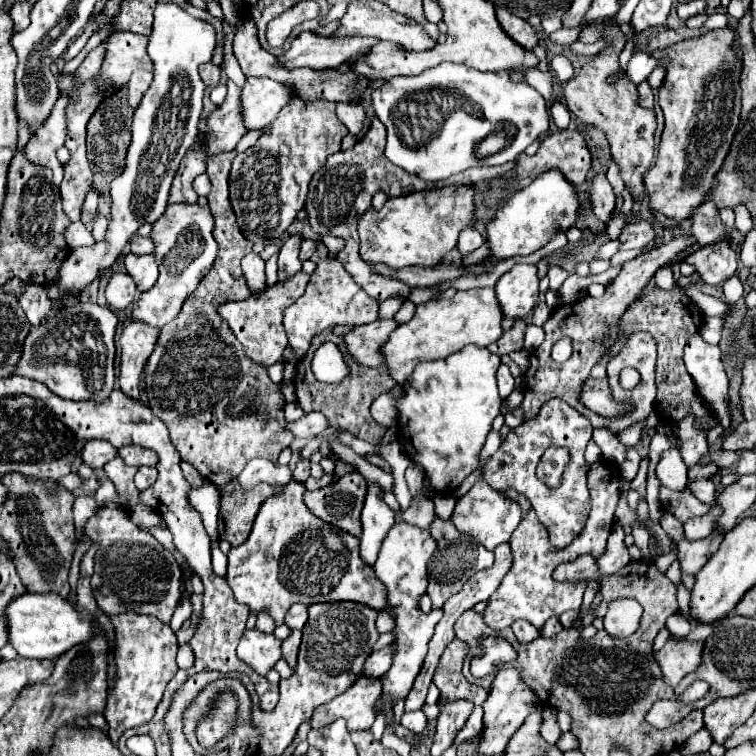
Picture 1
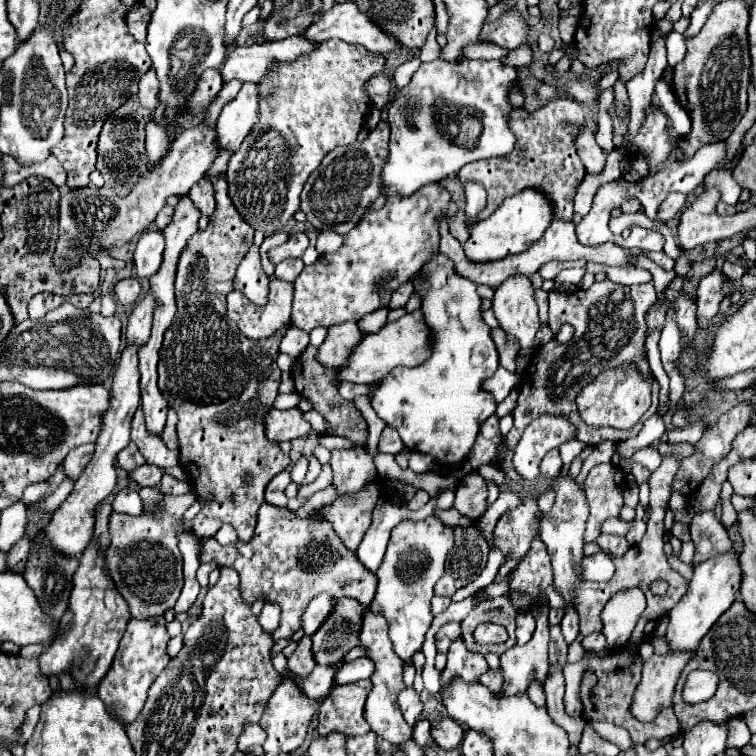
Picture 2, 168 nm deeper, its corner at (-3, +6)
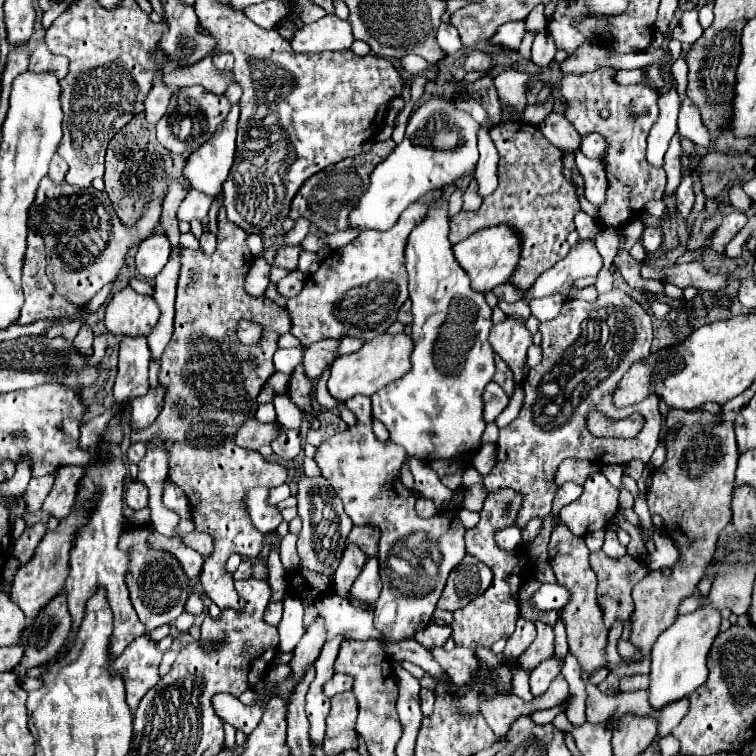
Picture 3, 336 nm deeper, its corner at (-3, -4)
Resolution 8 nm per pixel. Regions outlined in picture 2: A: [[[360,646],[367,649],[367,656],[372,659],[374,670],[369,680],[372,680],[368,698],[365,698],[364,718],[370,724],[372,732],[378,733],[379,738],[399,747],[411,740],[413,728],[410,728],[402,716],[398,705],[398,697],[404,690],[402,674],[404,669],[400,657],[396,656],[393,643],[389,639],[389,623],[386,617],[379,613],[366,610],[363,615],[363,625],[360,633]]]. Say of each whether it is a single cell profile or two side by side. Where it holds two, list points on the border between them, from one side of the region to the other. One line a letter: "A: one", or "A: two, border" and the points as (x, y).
A: one

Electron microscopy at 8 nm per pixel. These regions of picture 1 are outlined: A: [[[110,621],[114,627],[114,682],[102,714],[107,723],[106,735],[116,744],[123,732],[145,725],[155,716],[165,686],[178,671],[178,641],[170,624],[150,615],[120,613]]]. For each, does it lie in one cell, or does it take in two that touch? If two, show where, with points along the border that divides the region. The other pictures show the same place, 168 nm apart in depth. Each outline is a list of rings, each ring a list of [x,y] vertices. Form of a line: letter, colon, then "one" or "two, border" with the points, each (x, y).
A: one

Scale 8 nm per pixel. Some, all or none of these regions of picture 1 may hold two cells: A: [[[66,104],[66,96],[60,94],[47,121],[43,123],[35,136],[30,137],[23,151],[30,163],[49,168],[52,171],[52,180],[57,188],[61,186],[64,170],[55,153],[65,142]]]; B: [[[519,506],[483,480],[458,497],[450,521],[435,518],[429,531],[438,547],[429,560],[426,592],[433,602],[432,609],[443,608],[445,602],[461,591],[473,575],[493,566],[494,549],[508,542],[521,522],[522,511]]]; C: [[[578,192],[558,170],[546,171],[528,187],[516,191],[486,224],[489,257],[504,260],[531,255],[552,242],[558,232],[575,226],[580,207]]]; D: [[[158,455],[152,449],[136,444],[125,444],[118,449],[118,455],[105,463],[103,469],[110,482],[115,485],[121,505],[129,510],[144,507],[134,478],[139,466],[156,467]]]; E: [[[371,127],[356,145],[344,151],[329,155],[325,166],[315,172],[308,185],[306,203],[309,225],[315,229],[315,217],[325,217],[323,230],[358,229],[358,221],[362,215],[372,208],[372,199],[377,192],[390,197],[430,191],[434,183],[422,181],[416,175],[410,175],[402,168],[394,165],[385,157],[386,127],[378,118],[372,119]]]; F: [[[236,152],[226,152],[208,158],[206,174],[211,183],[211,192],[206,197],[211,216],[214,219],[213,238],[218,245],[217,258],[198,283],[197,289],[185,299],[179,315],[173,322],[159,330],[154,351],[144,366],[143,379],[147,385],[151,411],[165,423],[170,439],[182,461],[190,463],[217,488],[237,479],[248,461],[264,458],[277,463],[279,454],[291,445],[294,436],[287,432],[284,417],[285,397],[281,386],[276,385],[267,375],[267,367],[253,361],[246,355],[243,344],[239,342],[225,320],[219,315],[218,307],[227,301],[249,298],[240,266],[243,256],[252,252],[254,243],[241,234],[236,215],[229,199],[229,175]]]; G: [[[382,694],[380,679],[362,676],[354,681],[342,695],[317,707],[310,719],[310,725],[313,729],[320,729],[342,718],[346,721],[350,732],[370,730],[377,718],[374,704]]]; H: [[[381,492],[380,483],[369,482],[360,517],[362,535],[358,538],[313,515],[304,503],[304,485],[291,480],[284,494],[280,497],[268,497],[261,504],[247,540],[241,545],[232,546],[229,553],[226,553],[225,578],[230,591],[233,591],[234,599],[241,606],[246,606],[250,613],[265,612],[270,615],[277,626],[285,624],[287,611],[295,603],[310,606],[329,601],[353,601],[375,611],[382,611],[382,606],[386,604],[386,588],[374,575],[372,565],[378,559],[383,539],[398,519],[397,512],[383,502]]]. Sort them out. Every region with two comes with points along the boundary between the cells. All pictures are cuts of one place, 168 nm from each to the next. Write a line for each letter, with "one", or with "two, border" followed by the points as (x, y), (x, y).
A: one
B: two, border (451, 520), (458, 530), (470, 534), (493, 552)
C: one
D: two, border (118, 453), (127, 464), (138, 467)
E: one
F: one
G: one
H: two, border (359, 538), (358, 550), (360, 558), (371, 566)

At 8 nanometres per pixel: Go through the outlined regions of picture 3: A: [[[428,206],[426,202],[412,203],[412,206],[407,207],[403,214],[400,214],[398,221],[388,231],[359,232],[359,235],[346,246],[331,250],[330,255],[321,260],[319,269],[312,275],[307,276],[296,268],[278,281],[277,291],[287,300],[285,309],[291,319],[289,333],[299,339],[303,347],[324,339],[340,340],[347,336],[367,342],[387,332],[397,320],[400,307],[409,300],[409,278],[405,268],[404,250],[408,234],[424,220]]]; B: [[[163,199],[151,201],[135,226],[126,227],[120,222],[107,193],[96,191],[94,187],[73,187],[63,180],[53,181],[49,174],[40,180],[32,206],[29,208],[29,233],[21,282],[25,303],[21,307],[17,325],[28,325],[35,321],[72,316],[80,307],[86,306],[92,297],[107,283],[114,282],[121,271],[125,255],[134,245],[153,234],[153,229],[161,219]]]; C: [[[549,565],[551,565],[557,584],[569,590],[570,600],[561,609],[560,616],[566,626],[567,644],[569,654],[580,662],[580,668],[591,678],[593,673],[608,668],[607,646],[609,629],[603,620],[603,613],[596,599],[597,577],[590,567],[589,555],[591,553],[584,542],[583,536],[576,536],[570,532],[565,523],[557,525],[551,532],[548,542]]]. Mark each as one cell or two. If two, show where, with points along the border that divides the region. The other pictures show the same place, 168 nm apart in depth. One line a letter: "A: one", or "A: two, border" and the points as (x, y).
A: two, border (307, 276), (299, 293), (286, 299)
B: two, border (30, 229), (43, 239), (46, 262), (44, 271), (48, 280), (66, 300), (79, 307)
C: one

